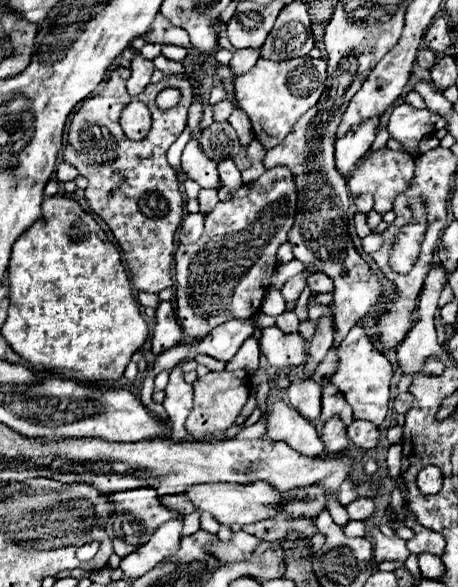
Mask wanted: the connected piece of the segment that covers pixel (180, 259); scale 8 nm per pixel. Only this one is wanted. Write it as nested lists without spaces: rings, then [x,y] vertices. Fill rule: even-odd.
[[[285,166],[265,170],[261,178],[243,184],[231,200],[219,202],[213,212],[205,216],[205,232],[195,244],[179,244],[175,252],[175,278],[177,278],[177,318],[185,338],[197,340],[207,336],[213,328],[231,318],[253,318],[259,312],[261,300],[269,290],[271,274],[277,266],[277,248],[287,242],[297,210],[295,176]]]

